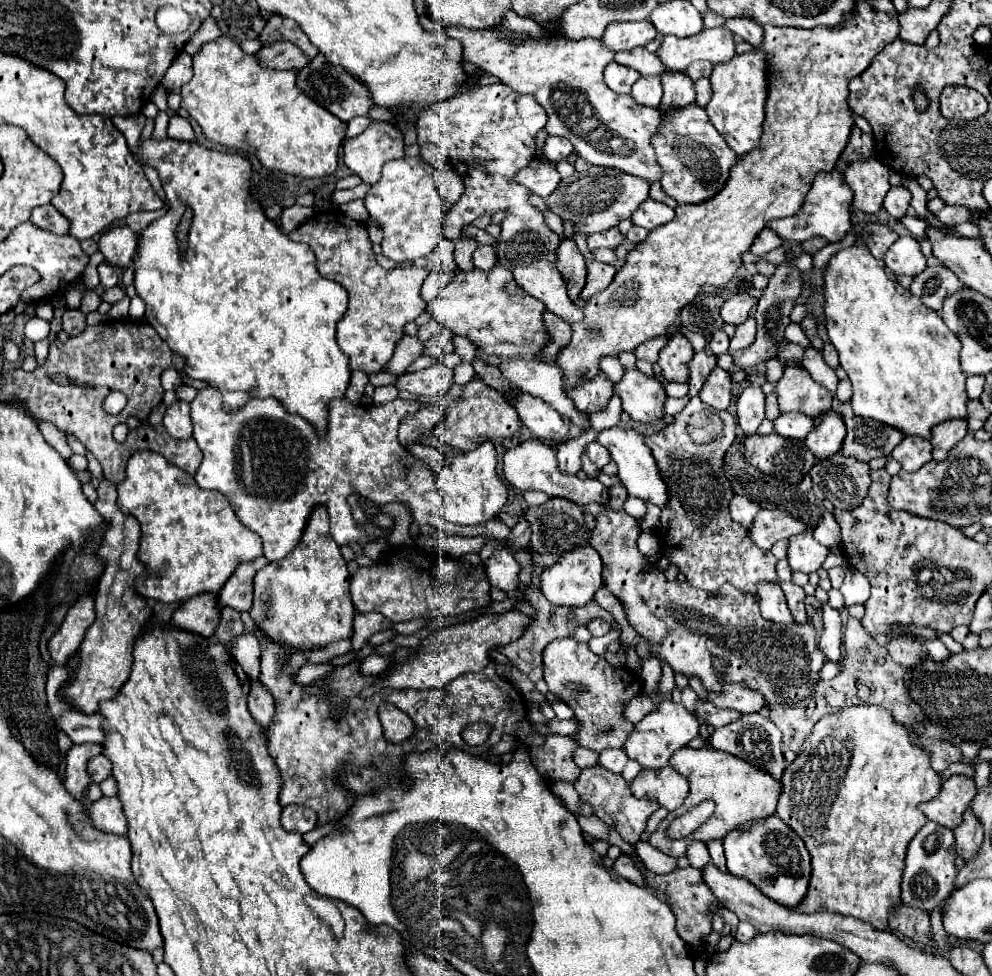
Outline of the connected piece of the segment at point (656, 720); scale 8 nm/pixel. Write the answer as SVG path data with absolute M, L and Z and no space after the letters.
M663 700L657 708L657 712L645 716L641 722L635 724L635 730L629 734L623 750L627 752L627 756L631 760L637 760L641 764L641 768L645 770L655 770L655 768L663 768L669 764L669 758L675 750L687 746L687 742L691 738L695 738L699 734L699 722L695 720L695 716L689 714L689 710L683 704L675 704L669 700Z

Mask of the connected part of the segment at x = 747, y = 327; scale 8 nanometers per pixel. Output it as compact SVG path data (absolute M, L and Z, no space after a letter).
M749 316L743 324L737 326L735 336L731 338L731 350L747 348L749 344L753 344L753 340L755 340L755 318Z

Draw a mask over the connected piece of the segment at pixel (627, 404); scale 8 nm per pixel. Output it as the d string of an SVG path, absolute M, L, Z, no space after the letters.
M625 368L621 380L613 384L613 392L619 394L623 410L637 422L653 422L663 416L663 404L667 400L665 386L637 368Z

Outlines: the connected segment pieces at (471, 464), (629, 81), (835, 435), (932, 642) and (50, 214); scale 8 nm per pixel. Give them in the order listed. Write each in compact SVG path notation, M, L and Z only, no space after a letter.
M483 442L477 450L465 454L447 454L437 476L437 490L443 498L443 514L447 522L481 524L497 518L507 502L507 488L497 476L497 452L493 442Z
M609 62L607 68L605 68L605 82L611 90L615 90L617 94L629 94L631 92L631 86L639 80L639 72L627 68L627 66L621 66L621 64L615 64L615 62Z
M827 410L821 412L819 418L815 420L815 428L807 434L805 444L807 448L821 460L821 458L829 458L835 452L841 450L841 444L845 440L845 424L839 412L835 410Z
M927 638L923 642L923 646L925 646L925 652L931 660L947 660L951 656L951 652L945 648L945 644L939 638Z
M51 204L35 208L31 212L31 222L37 224L39 228L55 232L55 234L67 234L69 232L69 220L65 216L61 216L61 212L57 208L53 208Z

